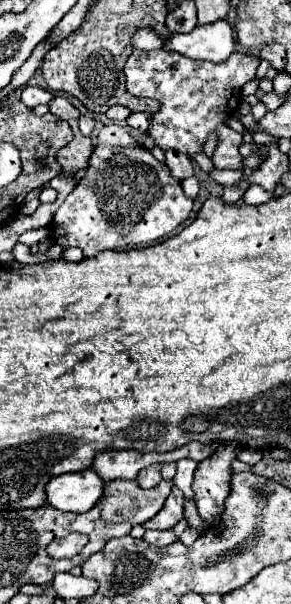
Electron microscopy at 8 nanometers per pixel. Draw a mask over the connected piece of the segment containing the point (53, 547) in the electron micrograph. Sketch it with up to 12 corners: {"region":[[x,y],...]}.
{"region":[[73,532],[61,542],[51,542],[51,558],[73,558],[87,544],[87,536]]}

